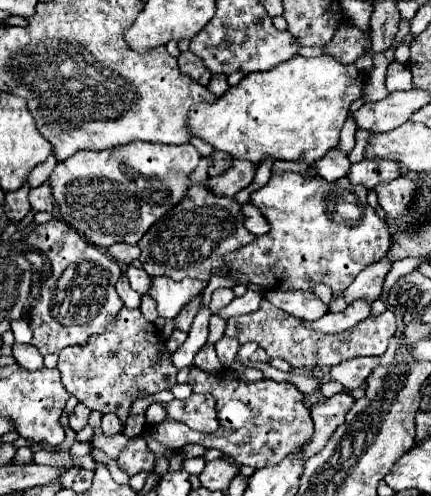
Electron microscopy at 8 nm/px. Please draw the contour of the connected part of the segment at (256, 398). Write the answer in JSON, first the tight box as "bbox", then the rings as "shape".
{"bbox":[146,366,312,468],"shape":[[[192,366],[190,386],[192,392],[208,392],[216,398],[220,428],[214,434],[200,434],[190,430],[186,424],[180,424],[178,420],[166,416],[162,422],[148,426],[146,434],[164,444],[168,450],[178,452],[186,444],[202,444],[204,448],[218,448],[224,454],[230,454],[240,464],[264,468],[268,464],[278,464],[280,460],[284,460],[284,456],[296,452],[312,436],[312,420],[310,410],[304,404],[304,394],[288,382],[260,380],[248,384],[232,376],[228,370],[208,374]]]}

